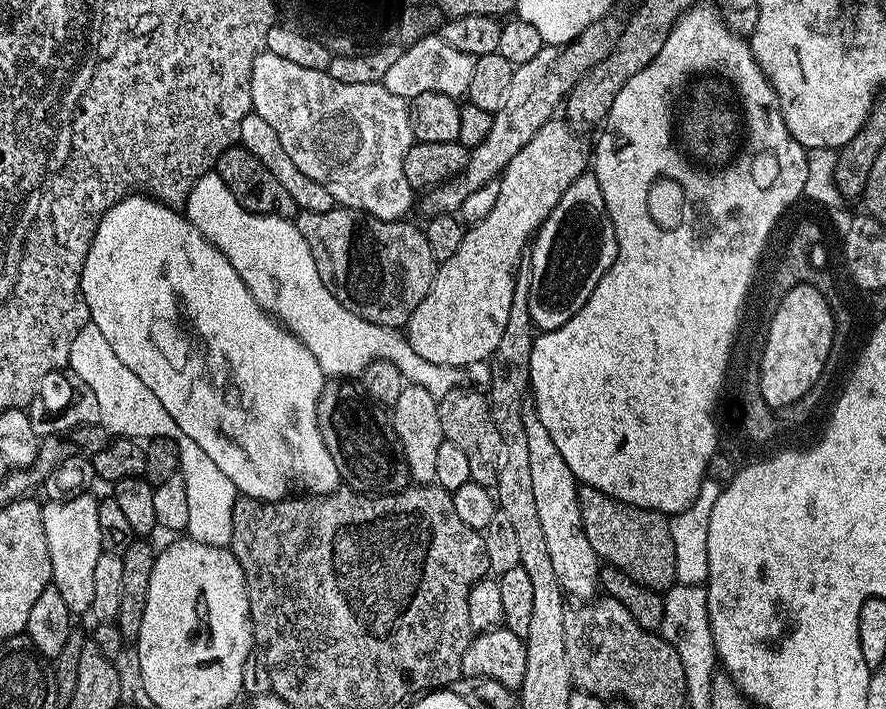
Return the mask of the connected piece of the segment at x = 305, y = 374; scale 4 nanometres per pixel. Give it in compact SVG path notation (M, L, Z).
M133 194L117 200L116 205L100 217L96 233L92 239L90 250L84 259L80 275L80 292L88 307L90 323L102 330L102 338L110 342L114 354L126 366L126 370L134 370L138 378L150 389L150 394L166 406L166 414L174 418L176 430L180 436L190 438L192 444L199 446L205 452L214 466L230 478L232 487L241 497L250 500L283 500L295 497L297 494L307 494L312 498L327 496L341 487L342 481L338 474L338 466L334 466L334 458L330 458L330 450L326 450L326 442L322 442L320 428L316 424L318 398L324 389L326 379L322 366L318 366L318 358L310 354L307 346L298 337L281 326L273 317L265 312L262 306L246 290L246 282L238 278L238 270L230 266L226 254L218 250L207 238L198 231L175 207L161 204L159 200L147 194Z

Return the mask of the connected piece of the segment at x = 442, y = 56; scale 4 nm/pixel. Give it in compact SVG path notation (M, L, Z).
M424 34L411 41L409 48L401 51L398 62L386 70L382 81L390 94L398 94L398 98L410 101L418 94L437 92L447 96L463 97L470 86L470 77L474 74L475 59L462 50L454 50L450 42L446 42L439 34Z

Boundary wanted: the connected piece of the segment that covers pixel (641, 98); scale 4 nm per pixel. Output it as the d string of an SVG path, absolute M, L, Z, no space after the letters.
M697 2L689 12L683 12L678 23L670 30L666 42L662 42L662 50L658 50L658 58L654 58L654 62L650 62L650 66L646 66L646 70L638 70L638 74L634 74L634 78L630 78L630 82L626 82L626 86L622 86L622 90L618 90L618 98L614 98L614 106L610 106L608 118L602 125L604 133L597 138L596 144L594 140L594 155L590 160L591 171L598 178L598 186L602 186L602 198L606 202L606 210L610 214L614 226L616 257L610 266L610 270L606 270L606 274L602 274L598 286L594 286L594 294L590 294L590 298L586 298L586 306L582 306L582 310L578 310L578 314L574 314L574 318L570 318L570 322L566 322L560 328L555 328L549 332L540 332L532 344L532 353L530 354L531 403L536 409L542 426L546 428L550 438L554 440L554 446L558 446L558 454L562 454L562 458L566 458L566 466L570 466L570 470L575 474L577 481L581 485L602 490L606 495L613 496L616 500L633 504L639 508L652 508L656 512L665 514L682 513L695 502L696 484L702 484L703 476L706 474L704 460L708 460L708 453L714 449L712 424L708 424L708 408L712 408L712 396L716 396L716 384L720 384L720 372L724 372L724 352L728 352L729 323L733 321L735 306L740 305L742 286L747 279L744 263L753 252L758 250L759 244L764 242L764 232L772 225L774 213L780 212L783 204L791 197L795 197L797 193L803 195L804 183L806 182L807 151L794 139L790 130L786 130L786 122L782 118L778 94L772 83L766 78L766 74L758 66L758 62L752 53L751 43L745 37L734 34L724 25L724 21L720 18L719 8L711 3L708 4Z

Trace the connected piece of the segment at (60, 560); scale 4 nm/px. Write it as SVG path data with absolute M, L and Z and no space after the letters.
M92 494L75 496L69 500L48 500L42 507L42 526L46 530L46 546L50 546L52 584L62 594L66 606L74 614L87 613L94 602L94 566L98 562L102 546L102 530L98 530L98 500Z

